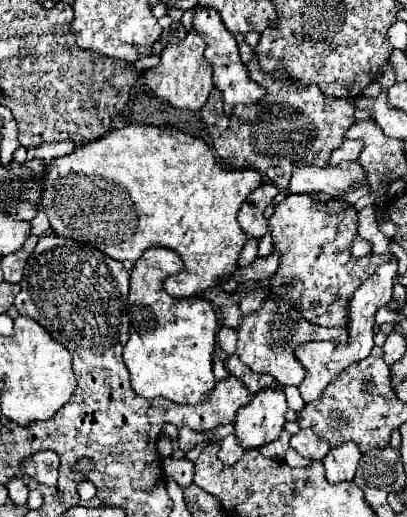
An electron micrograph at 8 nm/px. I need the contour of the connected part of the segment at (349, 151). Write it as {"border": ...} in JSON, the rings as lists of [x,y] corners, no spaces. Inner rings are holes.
{"border":[[[345,139],[343,145],[331,153],[329,165],[331,165],[331,167],[337,167],[337,165],[343,163],[343,161],[357,161],[359,153],[361,153],[361,141]]]}

